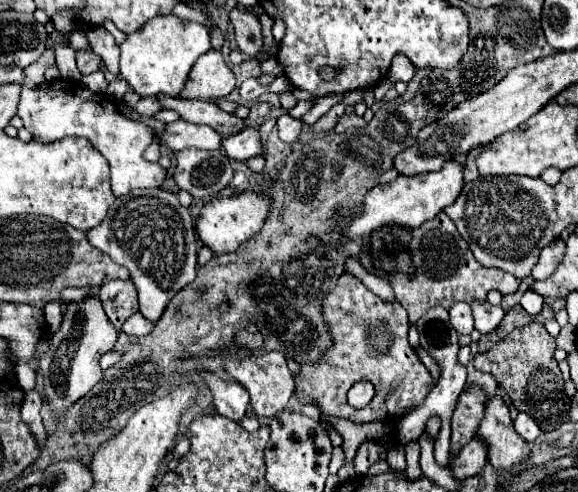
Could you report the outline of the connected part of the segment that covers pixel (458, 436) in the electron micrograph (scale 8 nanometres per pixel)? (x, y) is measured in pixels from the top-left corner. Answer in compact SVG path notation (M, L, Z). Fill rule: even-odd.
M472 387L470 391L462 393L452 415L452 441L450 453L456 455L464 443L468 443L478 429L478 421L484 417L484 403L486 395L480 387Z

